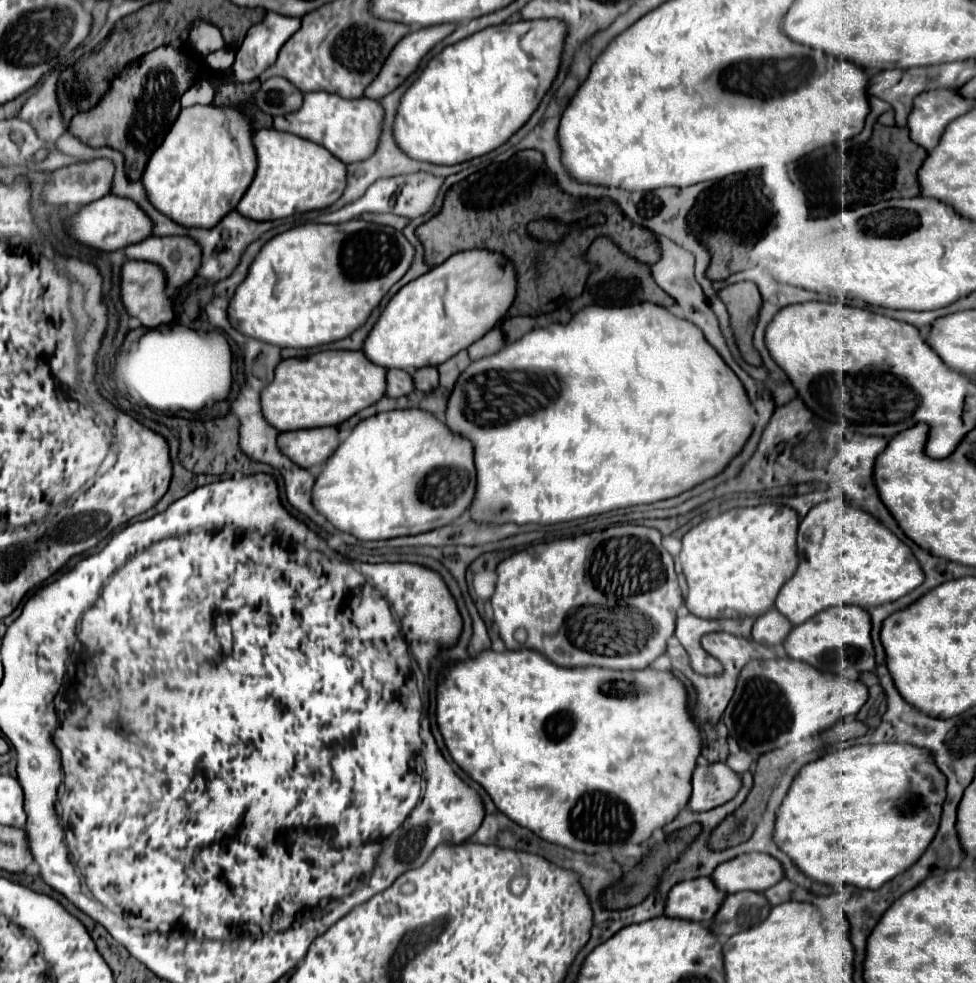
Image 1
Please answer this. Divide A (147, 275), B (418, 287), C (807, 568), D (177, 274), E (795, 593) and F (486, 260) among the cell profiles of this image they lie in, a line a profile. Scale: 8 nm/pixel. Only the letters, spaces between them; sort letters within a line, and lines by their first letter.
A
B F
C E
D

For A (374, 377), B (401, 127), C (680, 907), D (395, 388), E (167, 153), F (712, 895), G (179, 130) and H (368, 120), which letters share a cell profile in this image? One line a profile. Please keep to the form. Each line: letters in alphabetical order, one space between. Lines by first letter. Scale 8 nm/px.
A
B
C F
D
E G
H

